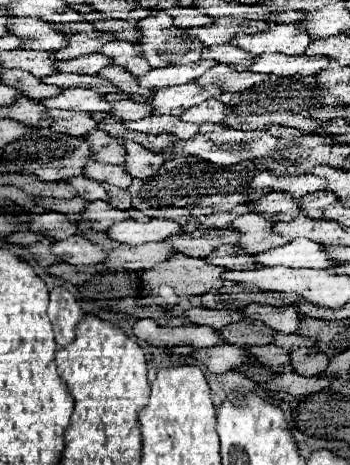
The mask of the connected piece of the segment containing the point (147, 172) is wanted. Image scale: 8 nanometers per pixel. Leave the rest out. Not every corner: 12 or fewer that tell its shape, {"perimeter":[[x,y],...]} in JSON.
{"perimeter":[[125,141],[129,159],[123,165],[137,179],[157,175],[161,153]]}

